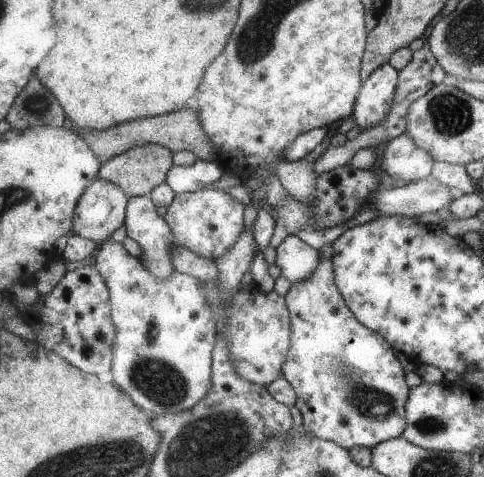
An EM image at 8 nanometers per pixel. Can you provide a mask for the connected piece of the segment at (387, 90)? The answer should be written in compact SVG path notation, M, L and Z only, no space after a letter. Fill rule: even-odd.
M390 65L377 68L365 80L357 96L355 112L352 115L355 124L359 125L361 130L373 128L375 124L389 118L398 84L399 71Z

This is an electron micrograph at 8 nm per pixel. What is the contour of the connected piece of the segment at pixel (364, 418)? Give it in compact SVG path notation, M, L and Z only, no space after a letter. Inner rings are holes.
M327 243L323 248L319 249L319 252L323 254L323 262L319 264L319 268L315 270L315 274L303 282L295 282L290 286L290 289L285 294L287 299L287 304L291 314L291 350L287 354L287 360L283 365L283 375L284 377L291 382L293 388L295 388L297 393L297 406L299 410L303 413L304 424L303 426L307 431L313 433L315 436L333 441L335 444L339 444L347 450L351 450L355 447L367 447L375 448L378 444L382 442L401 437L403 432L407 428L407 400L411 396L411 386L407 384L406 376L408 375L403 368L403 364L397 360L395 352L393 352L393 345L384 337L371 330L367 325L364 325L358 317L355 316L355 313L349 308L349 305L346 303L345 297L342 294L342 289L339 288L336 281L335 274L335 264L333 264L333 243Z

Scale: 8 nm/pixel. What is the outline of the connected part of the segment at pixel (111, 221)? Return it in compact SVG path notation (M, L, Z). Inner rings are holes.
M97 178L83 192L77 204L73 233L99 244L126 224L126 208L130 197L121 186Z

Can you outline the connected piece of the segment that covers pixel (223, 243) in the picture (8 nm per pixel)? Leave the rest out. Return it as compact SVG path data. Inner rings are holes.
M205 189L199 192L176 194L173 204L164 216L175 234L176 245L215 262L225 256L241 238L245 229L245 205L233 198L231 193L222 189Z

